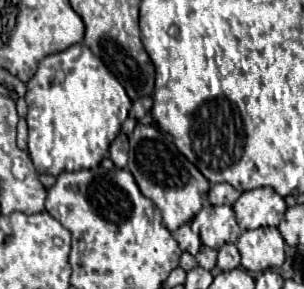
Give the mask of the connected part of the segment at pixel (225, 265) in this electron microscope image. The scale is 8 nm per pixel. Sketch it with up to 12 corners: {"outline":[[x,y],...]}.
{"outline":[[236,244],[218,250],[218,268],[234,270],[240,266]]}

